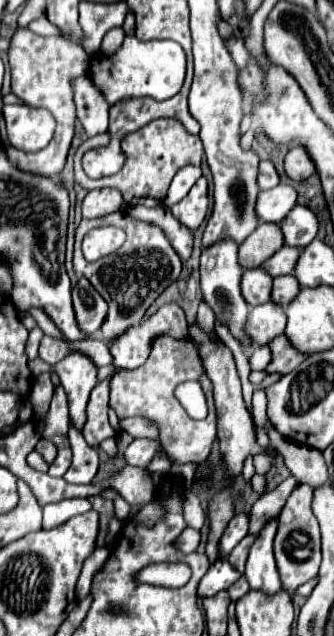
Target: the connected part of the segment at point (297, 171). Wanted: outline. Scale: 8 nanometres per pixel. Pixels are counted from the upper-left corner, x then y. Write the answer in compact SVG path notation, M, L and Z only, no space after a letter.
M292 145L290 147L284 165L286 165L288 177L292 177L294 181L304 181L304 179L308 179L310 175L316 173L314 161L310 161L310 155L306 155L302 145Z

